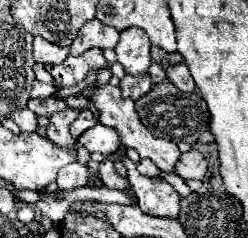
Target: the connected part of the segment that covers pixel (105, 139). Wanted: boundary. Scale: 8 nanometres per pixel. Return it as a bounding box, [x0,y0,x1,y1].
[78,124,120,154]

